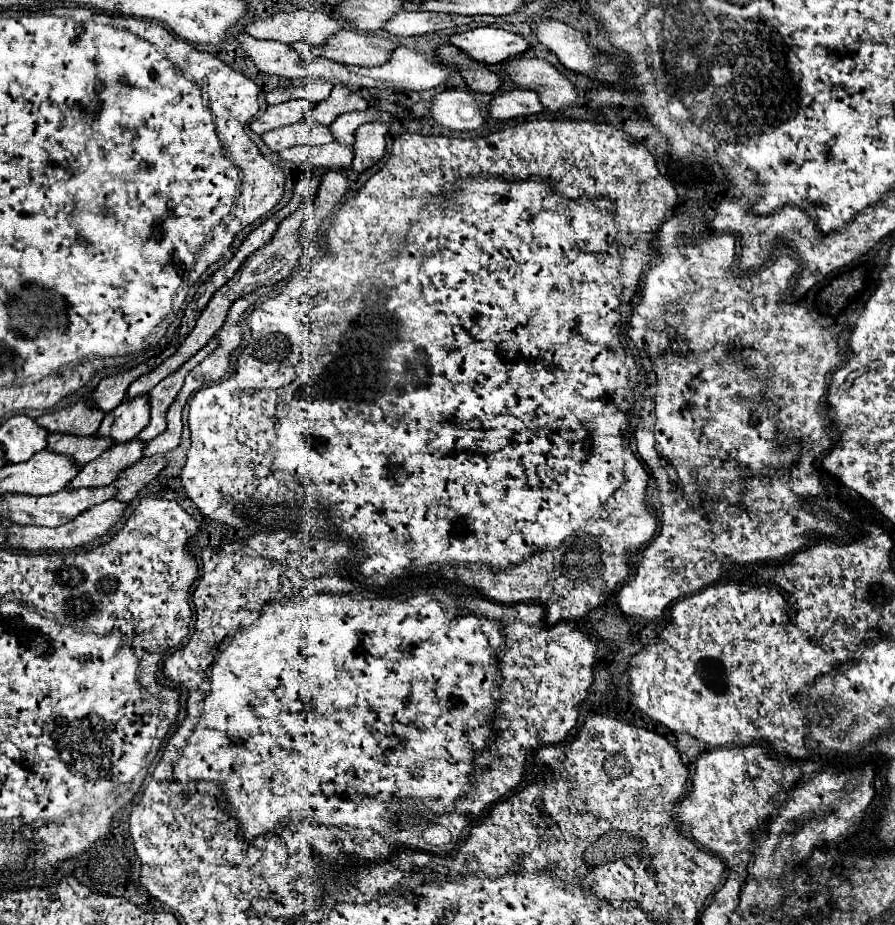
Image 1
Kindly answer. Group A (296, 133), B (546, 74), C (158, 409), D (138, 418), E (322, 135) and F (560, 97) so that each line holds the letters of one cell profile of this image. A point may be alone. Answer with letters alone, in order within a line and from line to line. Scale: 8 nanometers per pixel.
A E
B F
C
D

